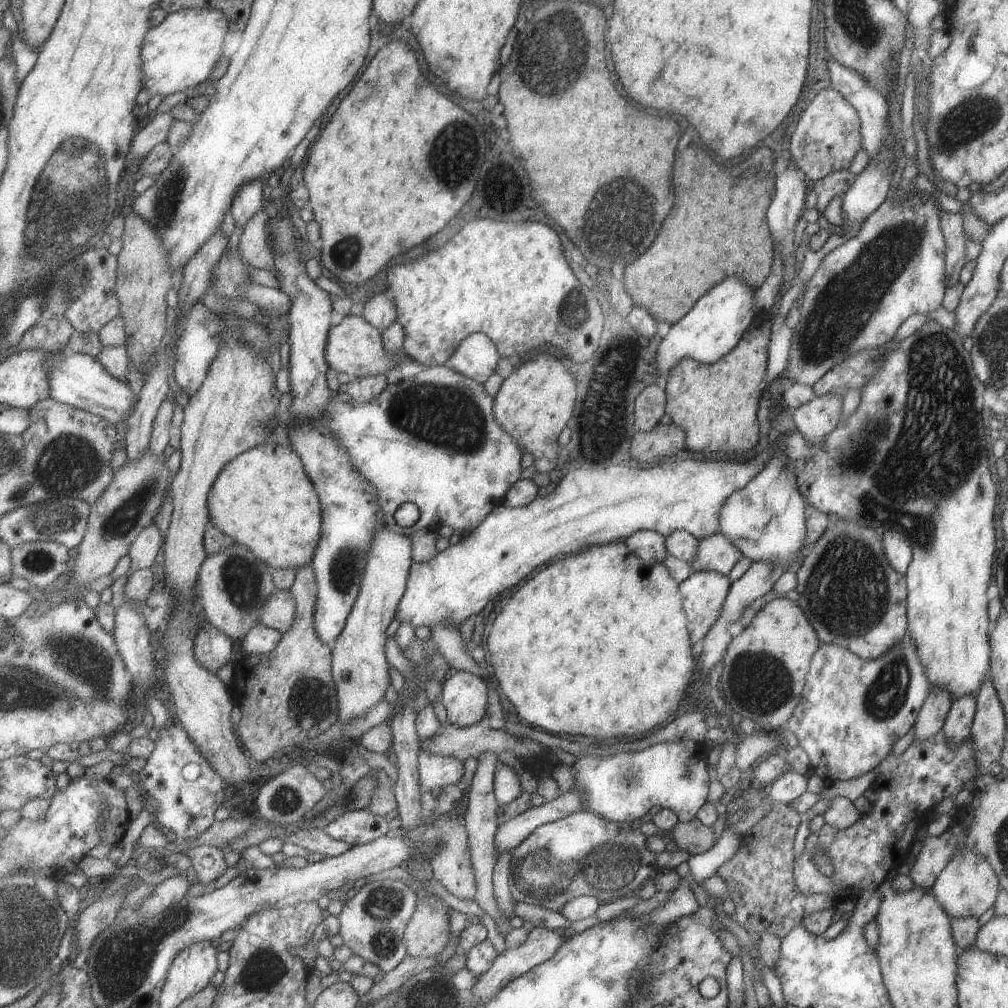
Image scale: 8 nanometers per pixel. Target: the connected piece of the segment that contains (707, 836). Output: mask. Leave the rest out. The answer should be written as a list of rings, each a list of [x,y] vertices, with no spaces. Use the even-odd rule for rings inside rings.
[[[696,818],[689,822],[677,822],[665,831],[665,835],[671,835],[677,848],[689,856],[701,854],[713,846],[713,827],[701,824]]]

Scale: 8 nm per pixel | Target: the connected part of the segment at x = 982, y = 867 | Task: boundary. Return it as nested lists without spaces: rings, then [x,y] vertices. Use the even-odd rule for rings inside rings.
[[[957,848],[953,852],[929,890],[950,918],[977,919],[985,910],[994,906],[999,894],[997,875],[983,856],[977,856],[977,852],[969,848]]]

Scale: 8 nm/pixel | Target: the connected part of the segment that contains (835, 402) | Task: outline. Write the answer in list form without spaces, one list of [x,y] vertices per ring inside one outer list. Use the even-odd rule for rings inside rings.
[[[815,395],[807,404],[791,412],[793,424],[807,444],[823,444],[825,436],[837,426],[841,418],[841,396]]]

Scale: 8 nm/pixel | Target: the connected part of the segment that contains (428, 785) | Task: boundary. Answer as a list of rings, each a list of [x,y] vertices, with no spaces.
[[[427,748],[421,751],[419,756],[420,764],[420,781],[422,792],[433,790],[433,788],[439,786],[439,788],[445,788],[453,786],[465,776],[465,762],[455,758],[455,756],[437,756],[437,754],[429,754]]]

